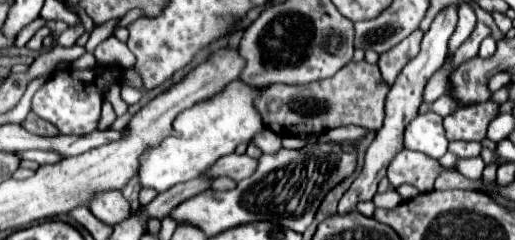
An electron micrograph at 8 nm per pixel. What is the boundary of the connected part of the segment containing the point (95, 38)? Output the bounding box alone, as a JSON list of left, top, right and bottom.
[85,22,117,48]

